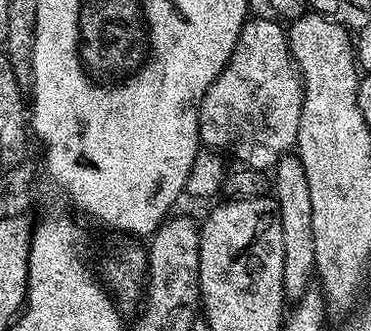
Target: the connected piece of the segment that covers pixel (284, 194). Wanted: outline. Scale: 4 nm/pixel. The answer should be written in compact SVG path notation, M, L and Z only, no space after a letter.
M289 153L276 162L274 198L282 217L282 289L284 298L288 301L299 301L313 286L316 275L314 208L310 205L310 184L306 181L306 169L302 169L299 155Z

